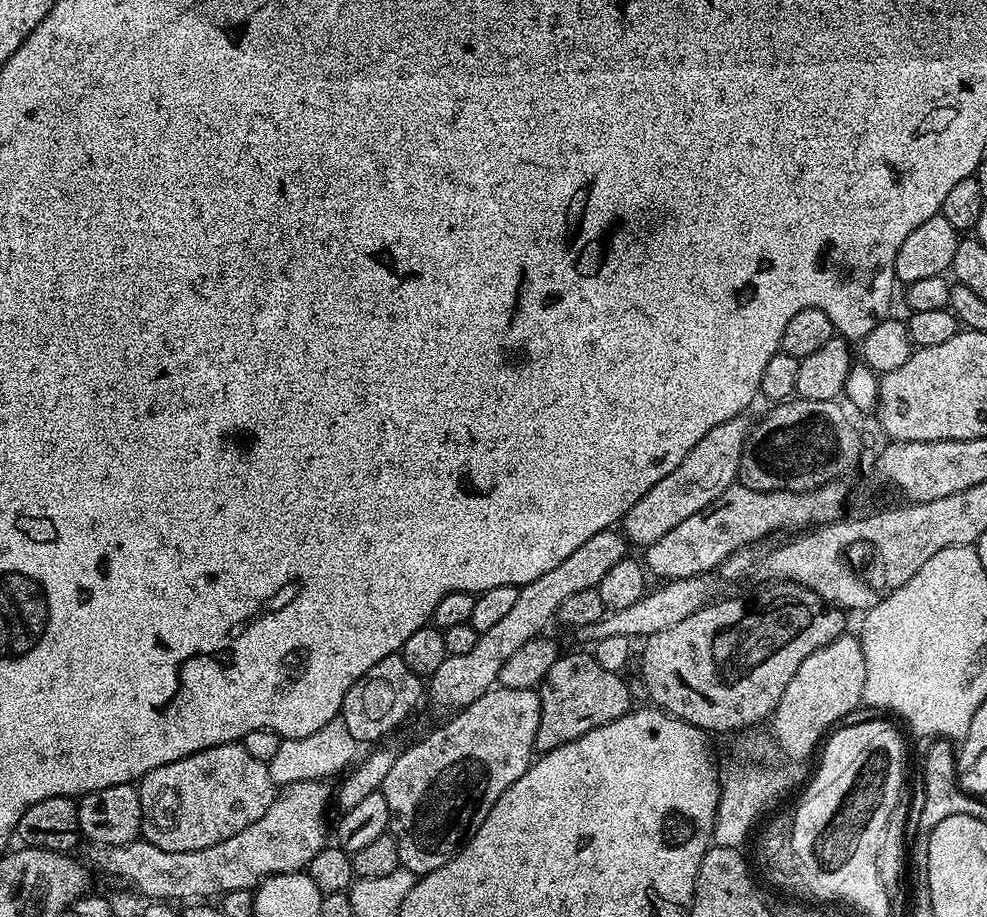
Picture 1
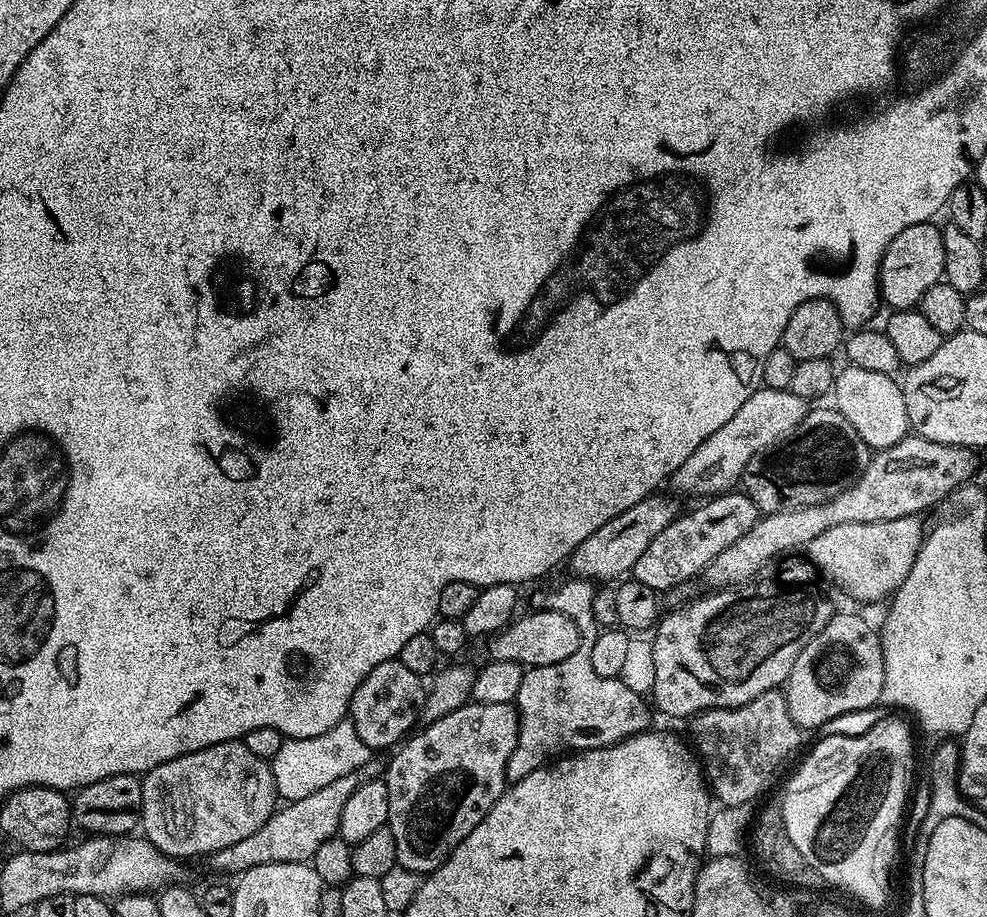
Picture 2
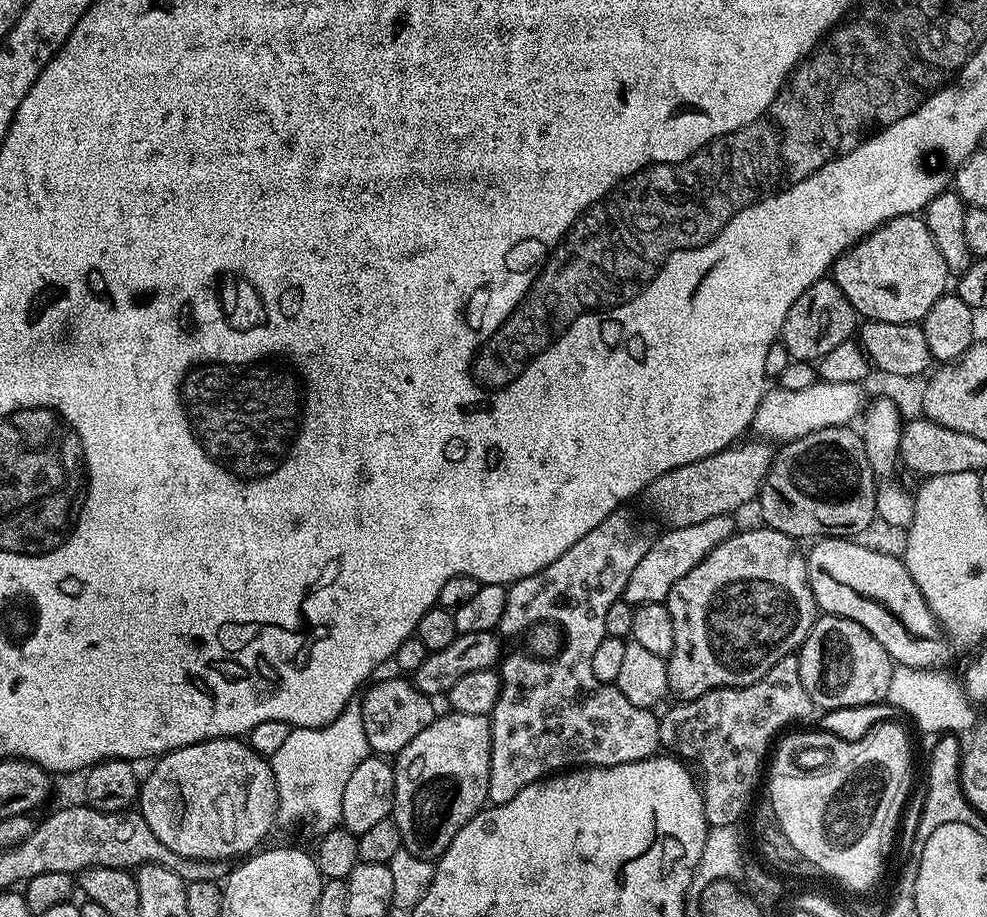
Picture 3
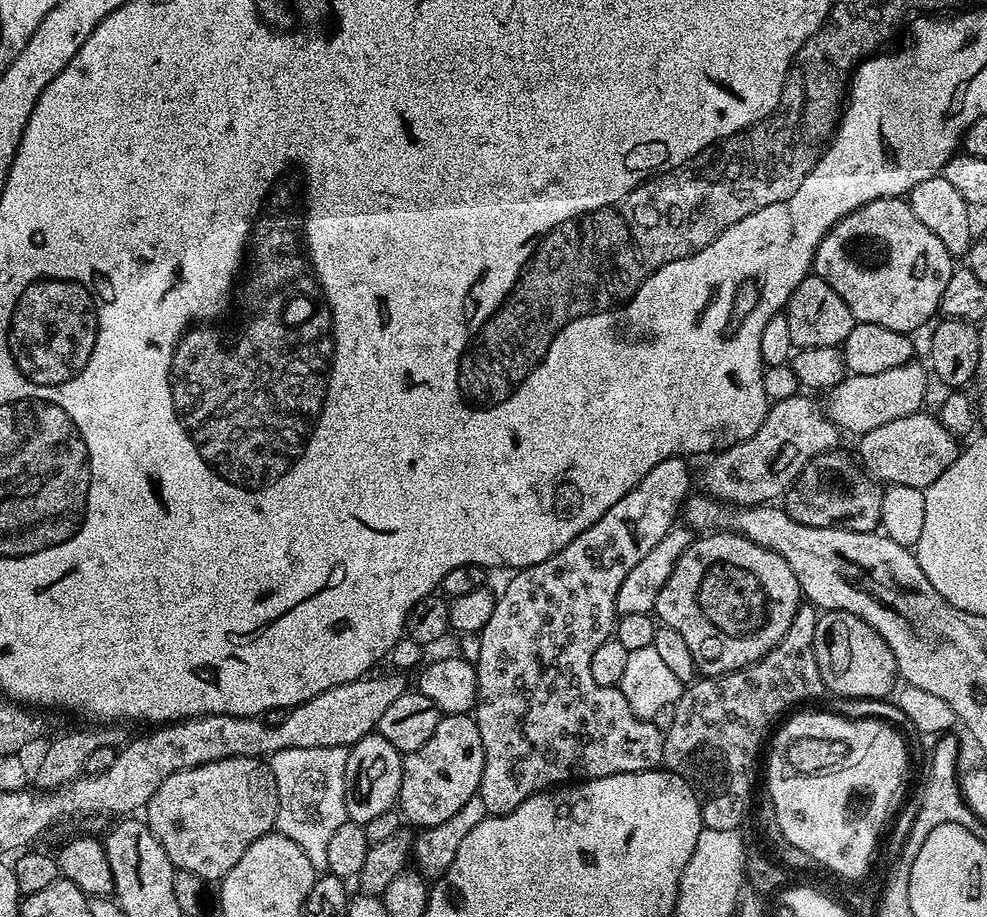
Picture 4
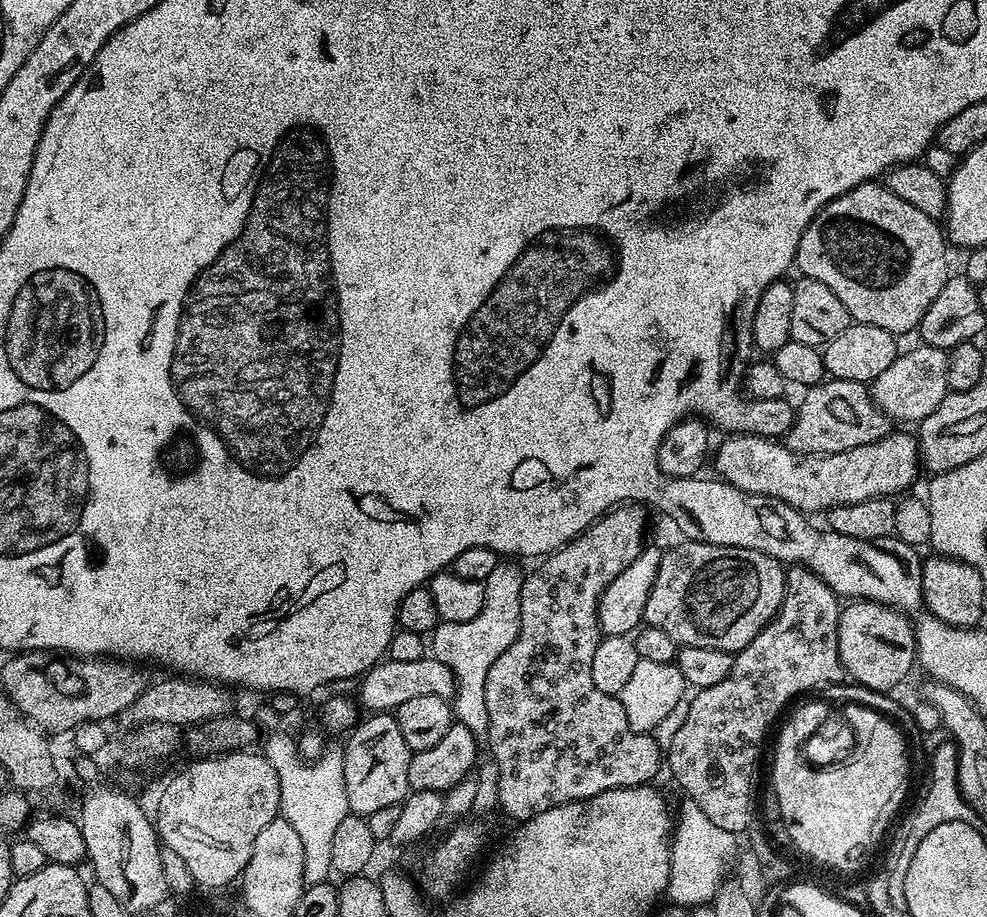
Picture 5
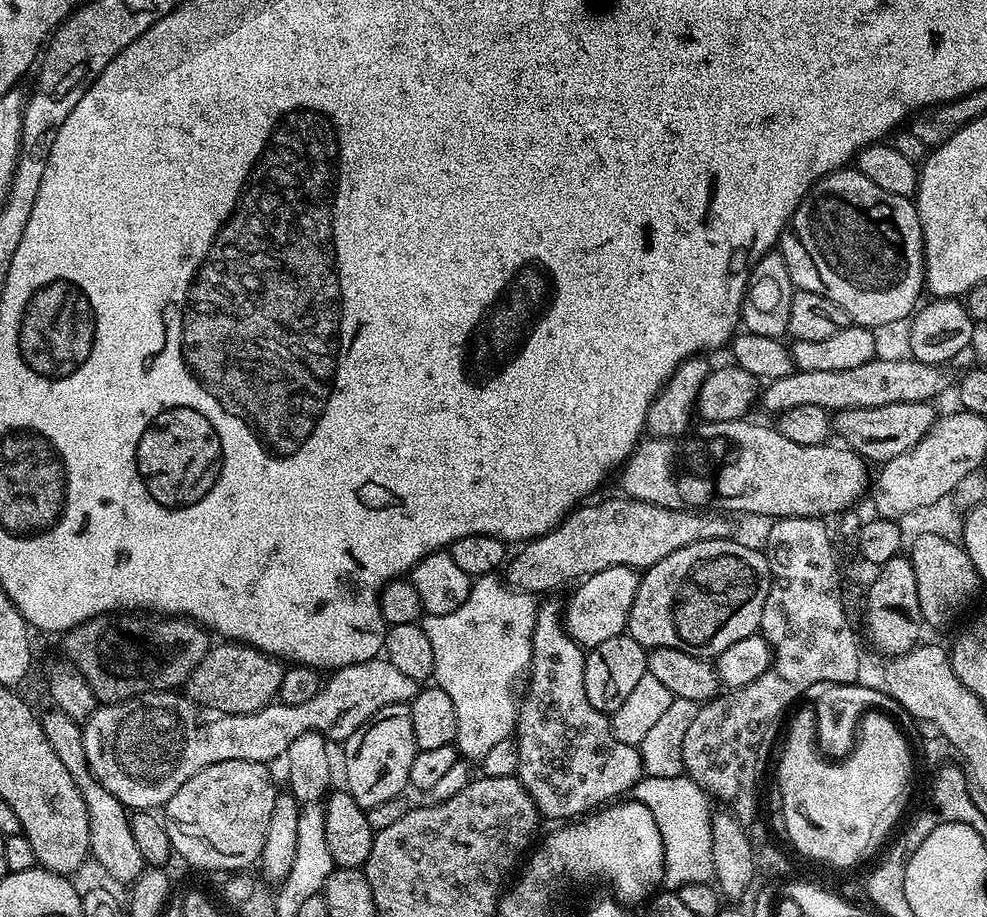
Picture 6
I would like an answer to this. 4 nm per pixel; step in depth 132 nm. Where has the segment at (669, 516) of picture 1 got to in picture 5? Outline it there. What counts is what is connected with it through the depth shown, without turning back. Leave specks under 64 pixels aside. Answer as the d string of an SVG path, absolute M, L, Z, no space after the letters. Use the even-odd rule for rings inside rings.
M921 343L913 352L897 355L896 361L870 385L872 401L893 421L925 420L948 395L948 352Z

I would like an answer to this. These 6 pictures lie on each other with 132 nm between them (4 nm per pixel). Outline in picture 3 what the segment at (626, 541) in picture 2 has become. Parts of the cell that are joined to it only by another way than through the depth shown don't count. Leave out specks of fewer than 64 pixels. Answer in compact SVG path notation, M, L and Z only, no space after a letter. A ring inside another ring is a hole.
M752 438L749 444L737 442L710 458L678 466L658 479L651 481L646 496L652 499L656 512L665 520L668 528L694 526L694 522L706 522L706 518L732 516L743 504L760 495L760 487L772 468L774 448L760 438Z

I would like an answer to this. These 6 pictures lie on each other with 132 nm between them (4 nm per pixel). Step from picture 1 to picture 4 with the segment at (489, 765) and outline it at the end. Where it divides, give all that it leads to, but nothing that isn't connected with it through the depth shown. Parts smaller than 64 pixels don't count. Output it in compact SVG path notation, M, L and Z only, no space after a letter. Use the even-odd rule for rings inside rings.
M463 712L453 716L441 715L434 734L416 752L403 757L402 786L398 801L403 819L417 824L417 829L438 828L446 818L454 818L472 796L477 795L484 773L482 734L478 734L475 715Z

